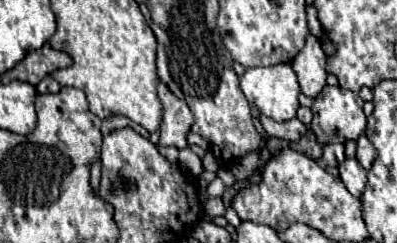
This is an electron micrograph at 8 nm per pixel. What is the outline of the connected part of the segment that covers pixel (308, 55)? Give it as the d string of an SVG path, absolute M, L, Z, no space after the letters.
M311 34L307 36L305 48L291 60L291 66L305 96L315 98L325 88L325 52L321 48L321 42L315 40Z

